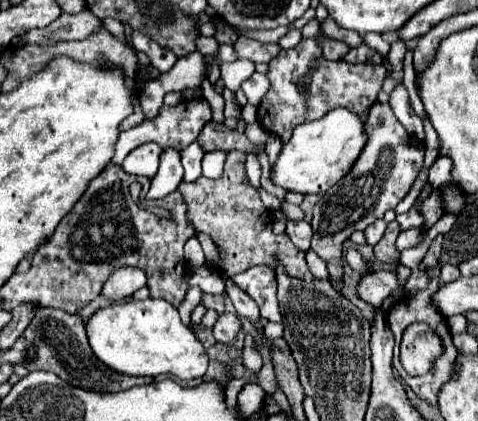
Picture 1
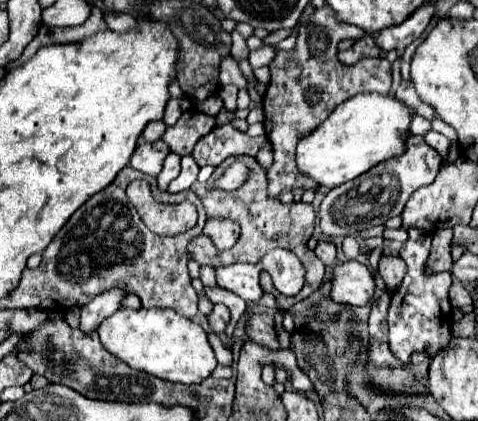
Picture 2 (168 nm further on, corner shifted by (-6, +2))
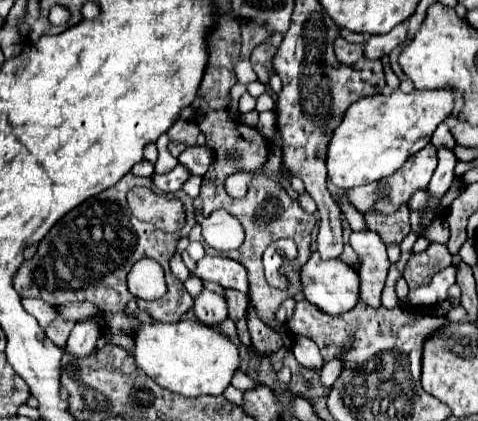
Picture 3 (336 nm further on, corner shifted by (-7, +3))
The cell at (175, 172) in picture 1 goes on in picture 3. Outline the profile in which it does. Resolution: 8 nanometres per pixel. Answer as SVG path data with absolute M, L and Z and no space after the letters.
M162 134L158 138L156 148L158 148L158 160L154 164L154 172L156 174L166 174L168 170L172 170L178 164L178 160L168 152L168 136L166 134Z

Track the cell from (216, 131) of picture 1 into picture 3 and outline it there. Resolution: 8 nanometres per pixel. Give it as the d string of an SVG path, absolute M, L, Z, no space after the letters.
M190 146L178 156L178 162L186 166L192 176L202 176L212 164L212 158L214 154L212 150L208 150L208 146Z

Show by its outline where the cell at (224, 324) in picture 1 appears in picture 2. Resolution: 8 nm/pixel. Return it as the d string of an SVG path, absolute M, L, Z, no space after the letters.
M215 305L213 307L213 313L209 315L211 329L219 335L219 333L225 331L225 327L229 325L229 321L231 321L231 311L225 305Z

